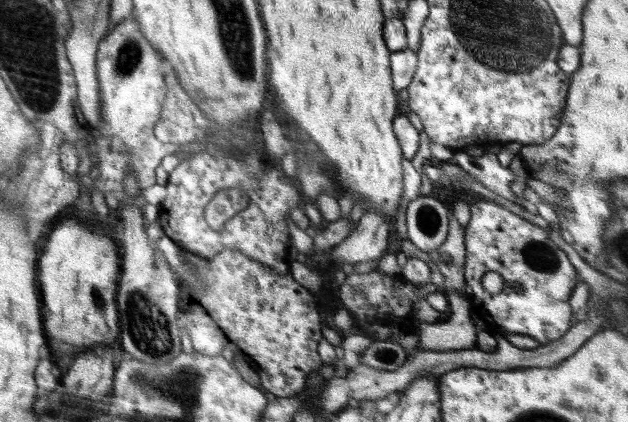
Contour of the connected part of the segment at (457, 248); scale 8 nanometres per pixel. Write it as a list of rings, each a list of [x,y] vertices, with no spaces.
[[[448,213],[448,236],[439,249],[429,252],[433,263],[441,271],[445,280],[443,287],[448,291],[460,291],[461,295],[469,297],[465,292],[464,263],[466,258],[465,230],[455,219],[454,213]]]

